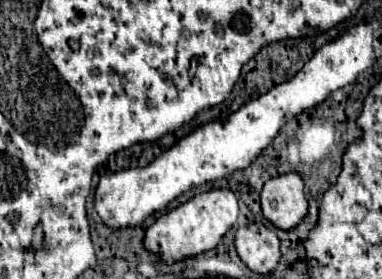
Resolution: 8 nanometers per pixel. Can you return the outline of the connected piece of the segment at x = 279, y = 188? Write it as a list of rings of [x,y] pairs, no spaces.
[[[284,173],[268,179],[260,193],[260,203],[264,217],[278,229],[288,231],[296,227],[308,211],[304,183],[300,175]]]

